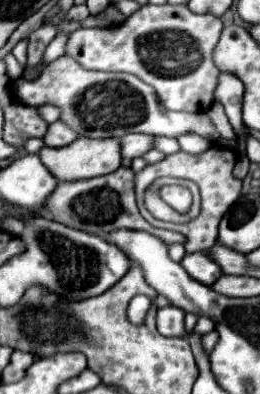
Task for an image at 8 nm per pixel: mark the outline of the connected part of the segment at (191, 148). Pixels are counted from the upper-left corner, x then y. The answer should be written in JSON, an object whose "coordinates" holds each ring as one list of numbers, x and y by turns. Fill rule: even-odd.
{"coordinates":[[183,134,179,136,179,144,181,144,181,150,185,150,187,154,203,154,205,148,211,146,209,140,197,136,197,134]]}

